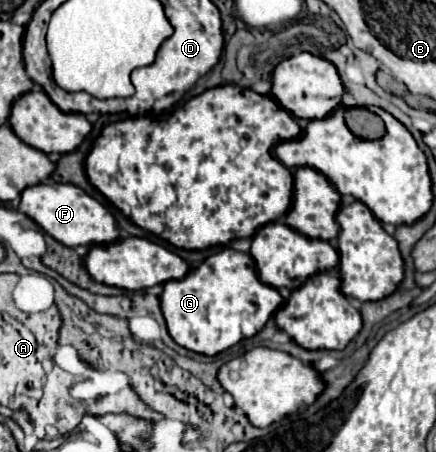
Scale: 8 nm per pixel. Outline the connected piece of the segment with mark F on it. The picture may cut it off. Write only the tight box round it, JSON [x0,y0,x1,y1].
[20,183,120,247]

